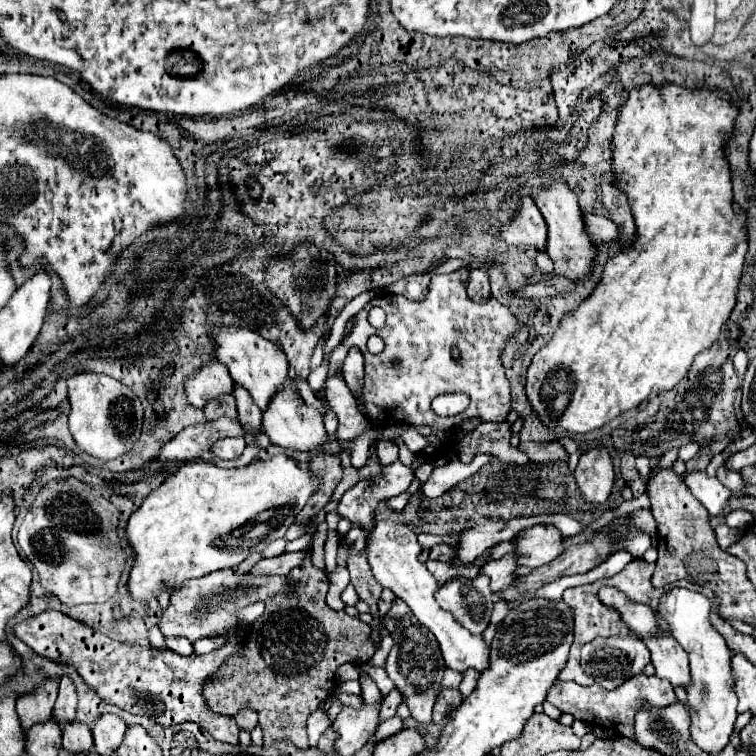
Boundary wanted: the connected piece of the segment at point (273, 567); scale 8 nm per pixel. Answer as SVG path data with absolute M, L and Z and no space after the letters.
M295 551L295 553L283 553L279 557L273 559L261 559L255 567L253 573L255 575L265 575L265 573L273 573L273 575L285 575L289 573L293 567L299 567L305 559L309 559L311 553L309 551Z

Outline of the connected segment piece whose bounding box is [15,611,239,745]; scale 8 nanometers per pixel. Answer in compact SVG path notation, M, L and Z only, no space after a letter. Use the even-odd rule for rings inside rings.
M43 611L41 615L15 625L15 635L27 643L35 653L49 661L75 667L83 681L107 703L117 705L133 715L145 715L159 725L179 725L185 721L195 721L207 729L213 739L235 745L239 737L239 727L233 719L213 713L205 705L201 695L205 679L217 671L227 657L239 651L239 643L231 643L207 655L181 657L169 649L153 649L143 645L119 643L107 635L67 617L61 611Z

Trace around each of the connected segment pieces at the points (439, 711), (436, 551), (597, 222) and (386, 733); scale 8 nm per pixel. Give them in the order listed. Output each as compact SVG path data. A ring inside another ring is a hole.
M443 689L433 707L433 723L441 723L443 719L447 719L449 711L459 707L461 699L463 699L463 695L457 689Z
M435 545L431 551L429 551L429 557L435 559L435 561L445 561L445 563L453 563L455 557L457 557L457 551L449 545Z
M585 213L585 225L587 225L587 233L591 235L593 241L603 241L603 243L621 243L621 229L605 219L605 217L599 217L599 215L593 215L593 213Z
M397 715L391 717L391 719L387 719L387 721L383 721L383 723L379 723L379 727L375 731L375 743L383 741L383 739L387 739L391 735L395 735L401 729L403 729L403 721Z

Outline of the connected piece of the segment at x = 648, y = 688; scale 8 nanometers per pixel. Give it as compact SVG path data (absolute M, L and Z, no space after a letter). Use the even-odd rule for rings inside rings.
M645 673L635 675L633 679L627 679L621 687L613 691L605 691L601 685L591 685L583 687L573 681L555 681L547 693L547 701L555 707L559 707L563 713L571 713L575 719L581 719L593 727L603 727L603 729L613 729L615 733L623 737L635 737L635 713L639 709L663 709L669 707L677 701L675 691L671 683L665 683L657 675L647 677ZM645 701L645 703L639 703Z

